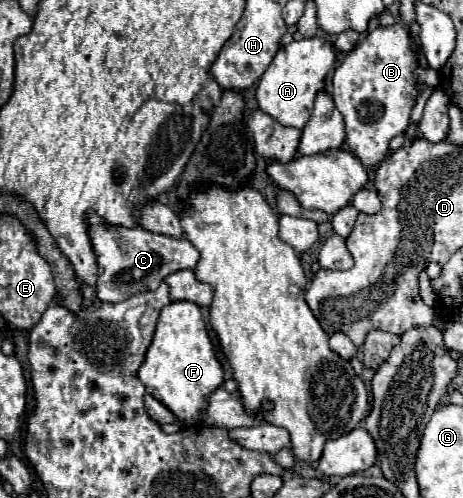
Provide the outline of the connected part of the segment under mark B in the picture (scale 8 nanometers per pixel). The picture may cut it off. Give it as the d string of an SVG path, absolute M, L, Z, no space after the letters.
M396 22L388 28L374 28L368 36L338 64L332 74L332 98L344 116L346 142L364 166L382 162L388 154L388 142L404 134L410 126L410 114L418 100L418 84L414 78L416 52L410 32Z

